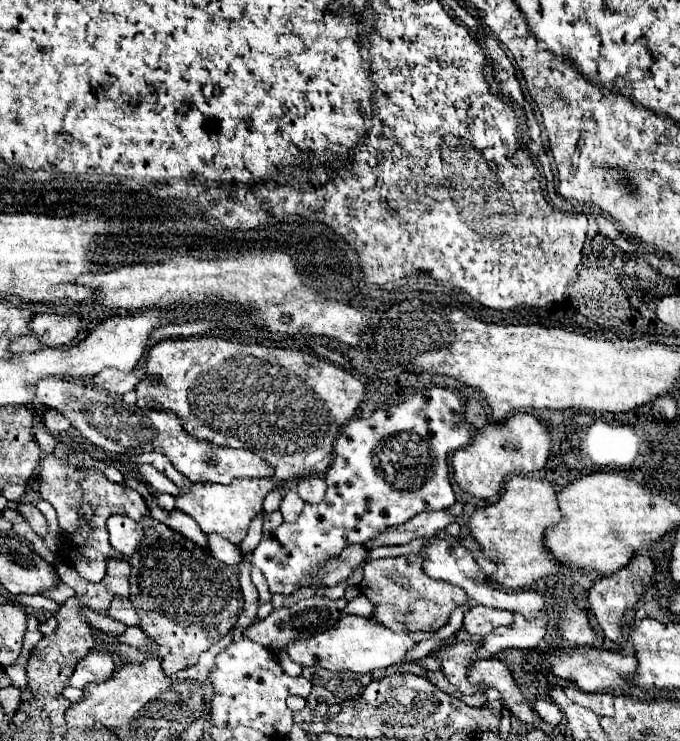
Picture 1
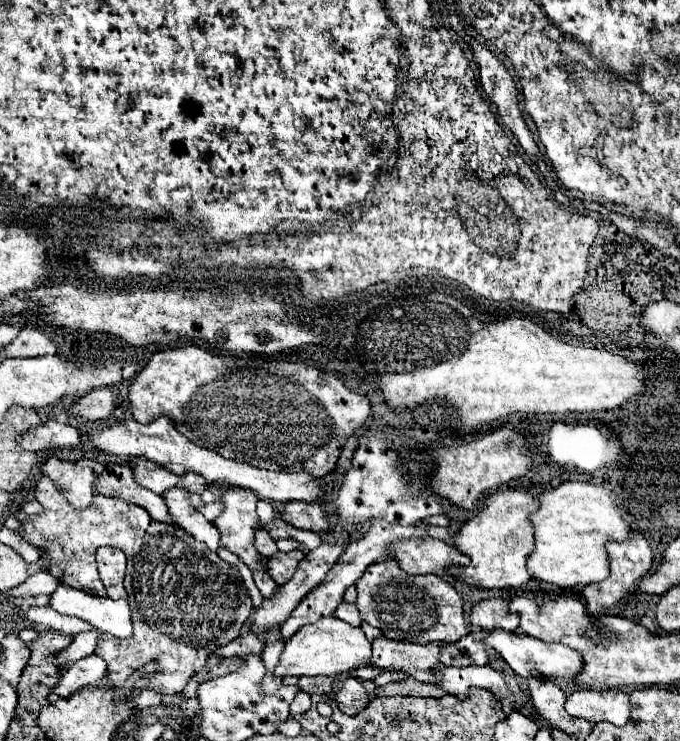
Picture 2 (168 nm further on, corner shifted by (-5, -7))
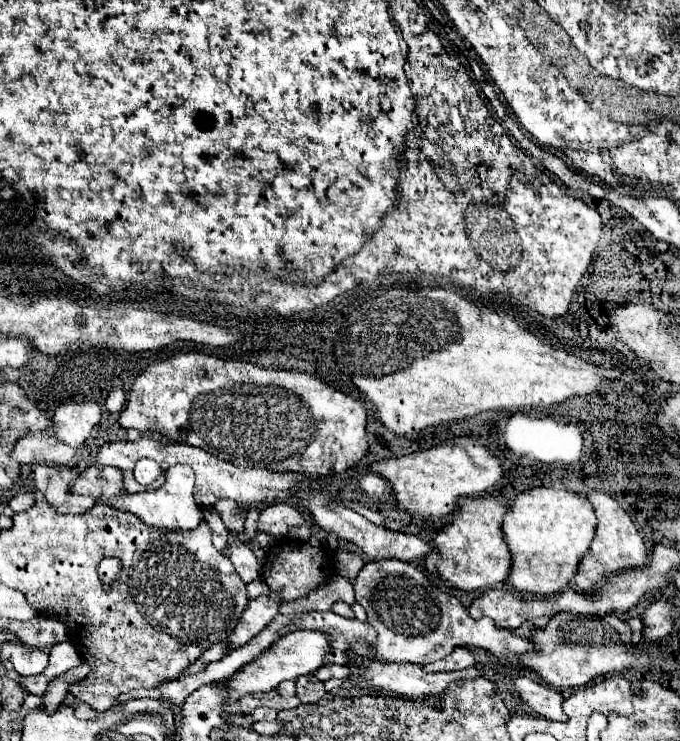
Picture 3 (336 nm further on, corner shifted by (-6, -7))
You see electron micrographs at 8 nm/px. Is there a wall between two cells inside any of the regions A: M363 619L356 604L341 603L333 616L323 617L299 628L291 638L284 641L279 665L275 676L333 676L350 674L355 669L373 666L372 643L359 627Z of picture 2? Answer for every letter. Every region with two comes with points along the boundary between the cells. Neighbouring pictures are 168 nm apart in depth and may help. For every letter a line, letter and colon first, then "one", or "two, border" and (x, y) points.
A: two, border (333, 616), (337, 616), (358, 627)

